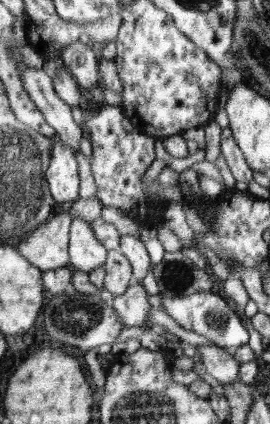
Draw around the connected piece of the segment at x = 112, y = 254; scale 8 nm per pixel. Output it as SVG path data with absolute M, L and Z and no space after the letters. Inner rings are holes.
M119 249L108 250L109 256L106 259L104 268L104 288L111 292L114 297L122 296L134 279L133 270L129 260Z

